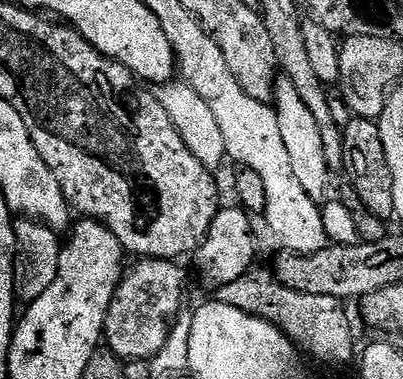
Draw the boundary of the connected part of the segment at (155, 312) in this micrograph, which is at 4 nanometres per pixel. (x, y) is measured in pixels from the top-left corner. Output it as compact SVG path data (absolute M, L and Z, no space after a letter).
M149 258L136 263L119 280L103 328L105 345L124 362L149 361L163 349L170 329L181 313L184 296L184 274L179 263Z

